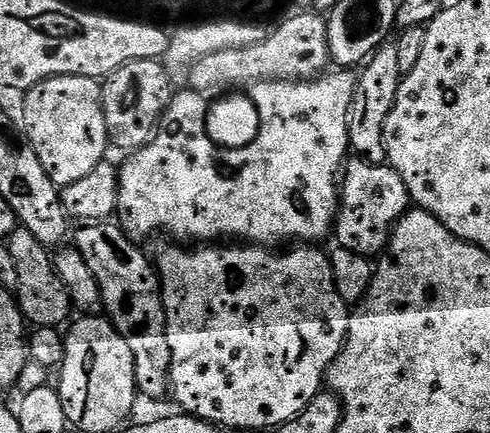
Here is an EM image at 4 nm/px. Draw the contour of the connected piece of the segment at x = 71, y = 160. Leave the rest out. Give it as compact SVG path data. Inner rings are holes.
M52 76L24 93L25 105L21 108L21 120L25 123L28 147L35 150L47 178L58 189L79 182L101 160L106 159L105 147L111 141L107 122L103 118L101 84L92 76Z

